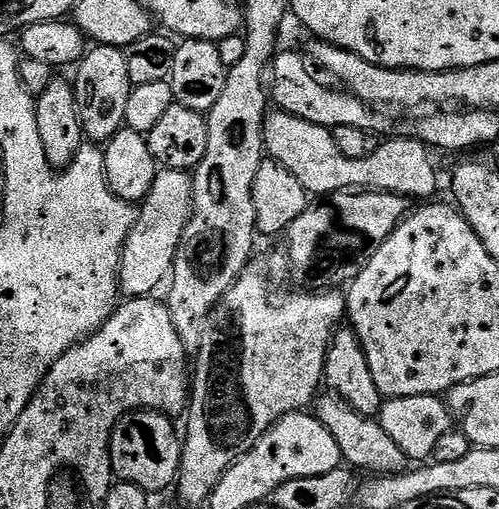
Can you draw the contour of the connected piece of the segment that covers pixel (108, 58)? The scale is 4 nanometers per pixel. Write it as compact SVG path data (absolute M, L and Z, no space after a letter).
M116 46L89 49L75 71L74 85L85 137L96 144L107 143L124 126L126 105L133 84L127 71L125 51Z

